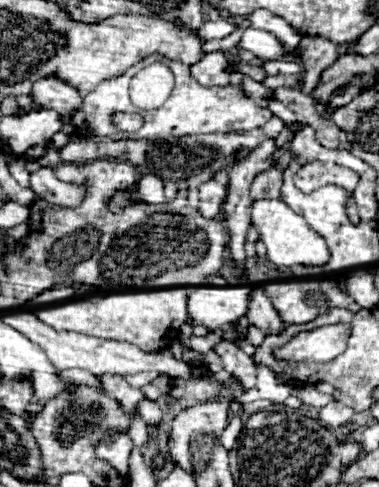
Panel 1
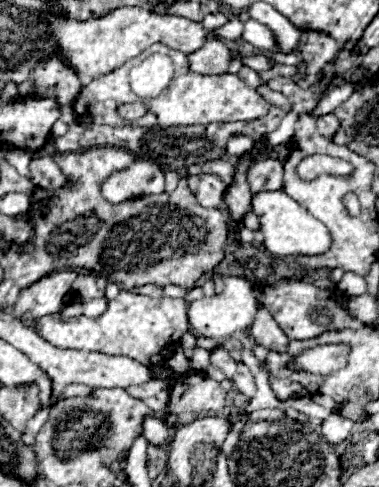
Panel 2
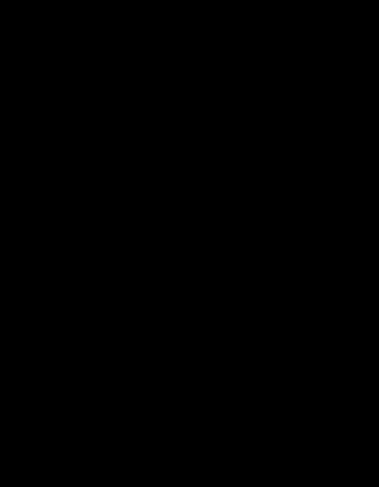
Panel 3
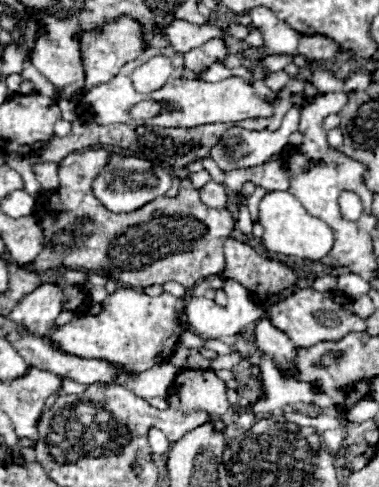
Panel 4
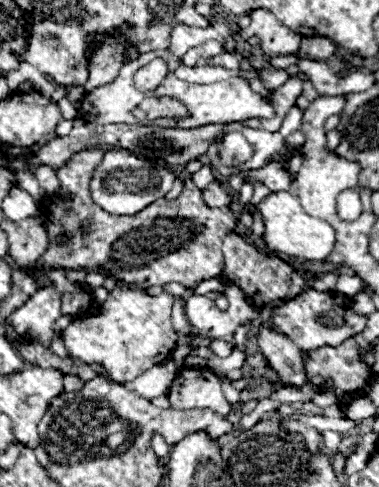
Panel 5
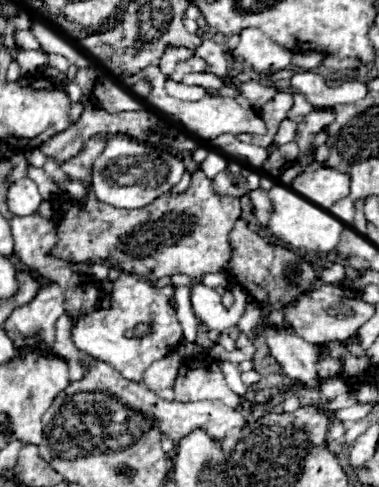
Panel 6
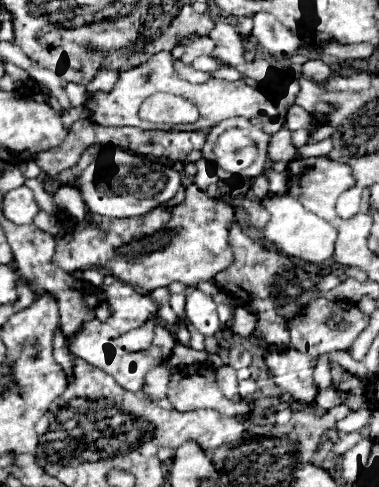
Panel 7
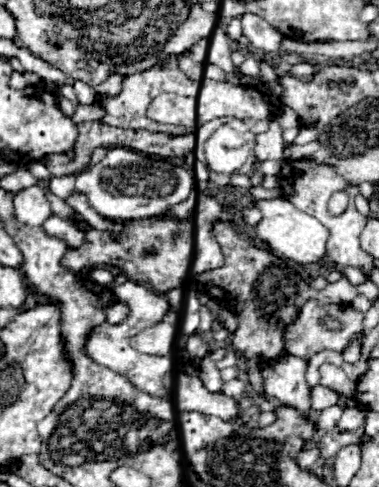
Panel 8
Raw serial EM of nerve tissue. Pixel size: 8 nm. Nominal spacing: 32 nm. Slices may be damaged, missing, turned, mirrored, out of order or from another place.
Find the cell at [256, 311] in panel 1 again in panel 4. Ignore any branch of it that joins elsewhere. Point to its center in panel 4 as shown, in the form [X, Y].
[270, 339]

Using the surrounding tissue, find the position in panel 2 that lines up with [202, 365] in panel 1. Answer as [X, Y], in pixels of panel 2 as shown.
[203, 375]

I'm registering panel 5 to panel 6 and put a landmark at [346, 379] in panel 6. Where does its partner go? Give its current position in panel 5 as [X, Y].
[339, 390]

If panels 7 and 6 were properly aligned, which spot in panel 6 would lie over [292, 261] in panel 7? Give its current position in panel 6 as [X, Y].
[298, 252]

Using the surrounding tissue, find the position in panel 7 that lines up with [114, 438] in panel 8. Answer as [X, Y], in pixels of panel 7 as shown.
[106, 438]

